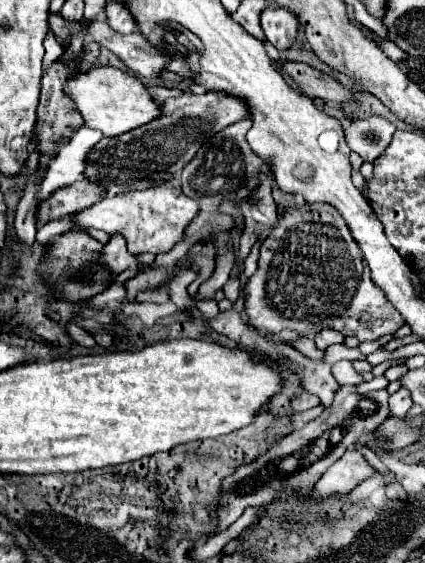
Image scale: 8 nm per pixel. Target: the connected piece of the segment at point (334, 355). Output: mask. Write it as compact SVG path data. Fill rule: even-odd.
M343 344L331 345L326 349L323 361L328 364L335 364L340 360L364 360L366 356L359 350L359 348L348 348Z

